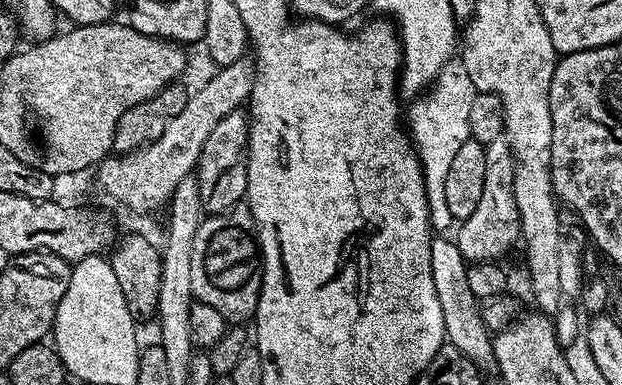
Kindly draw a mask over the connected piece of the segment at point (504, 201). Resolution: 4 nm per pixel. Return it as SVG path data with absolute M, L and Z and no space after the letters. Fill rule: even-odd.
M505 137L485 143L486 159L484 160L484 192L480 194L480 204L476 212L468 216L457 227L458 253L465 256L467 263L493 262L501 259L514 245L519 245L522 237L520 212L514 195L514 153Z

